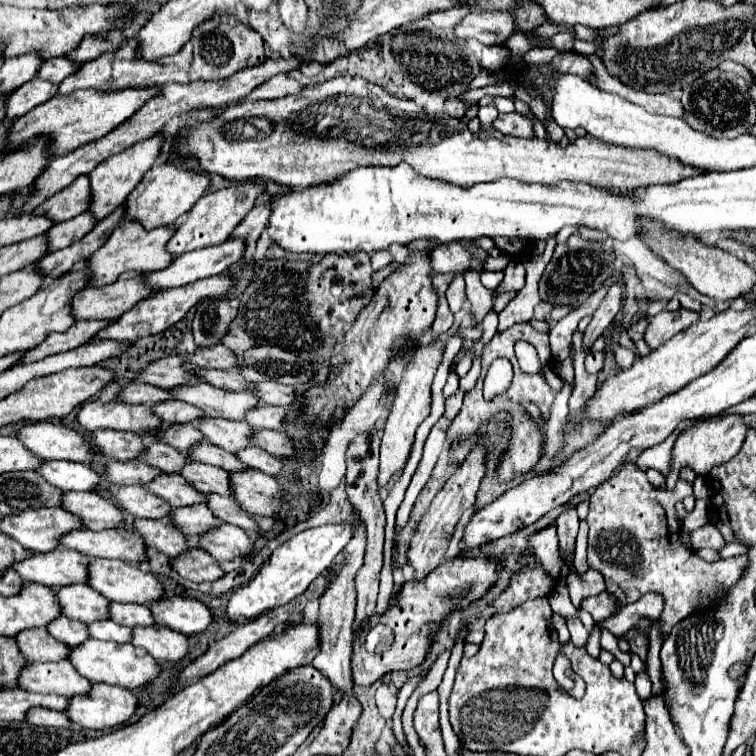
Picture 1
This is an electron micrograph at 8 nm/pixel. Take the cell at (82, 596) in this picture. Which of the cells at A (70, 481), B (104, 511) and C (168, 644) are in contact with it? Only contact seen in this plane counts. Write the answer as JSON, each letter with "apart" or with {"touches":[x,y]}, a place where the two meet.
{"A":"apart","B":"apart","C":"apart"}

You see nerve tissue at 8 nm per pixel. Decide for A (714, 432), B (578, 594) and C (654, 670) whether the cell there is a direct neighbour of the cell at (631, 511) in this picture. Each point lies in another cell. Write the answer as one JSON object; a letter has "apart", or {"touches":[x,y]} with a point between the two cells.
{"A":{"touches":[674,487]},"B":{"touches":[602,576]},"C":{"touches":[659,630]}}

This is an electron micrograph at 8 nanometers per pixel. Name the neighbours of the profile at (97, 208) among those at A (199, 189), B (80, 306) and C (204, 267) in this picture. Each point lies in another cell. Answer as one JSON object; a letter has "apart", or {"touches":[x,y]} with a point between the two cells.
{"A":{"touches":[139,184]},"B":"apart","C":"apart"}

